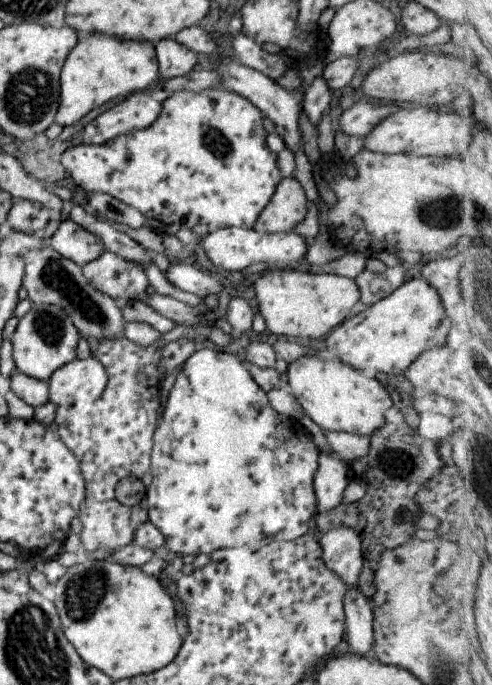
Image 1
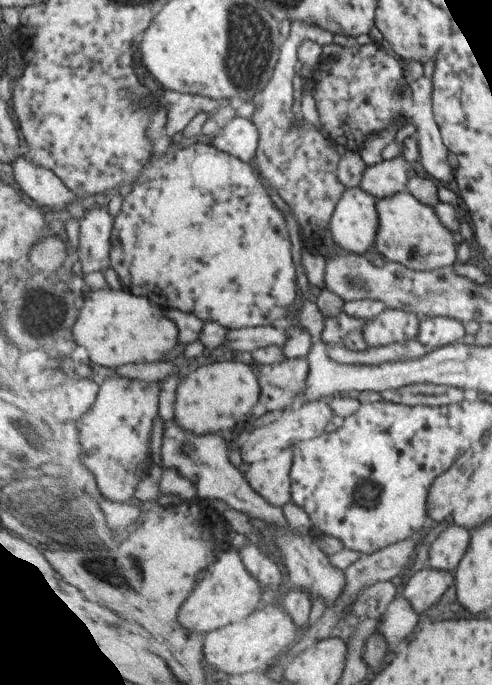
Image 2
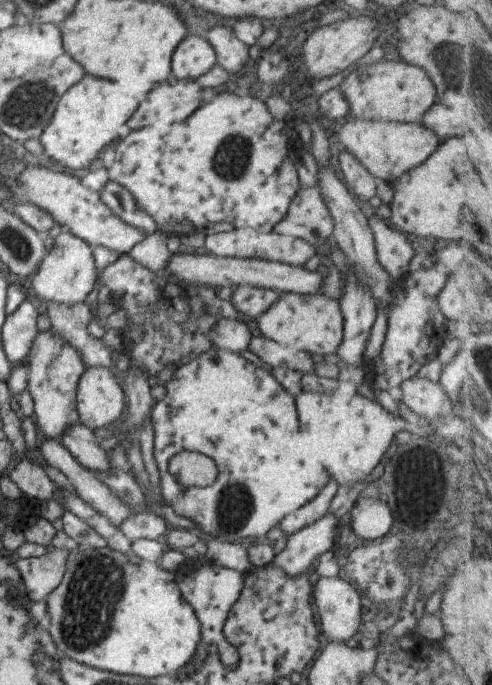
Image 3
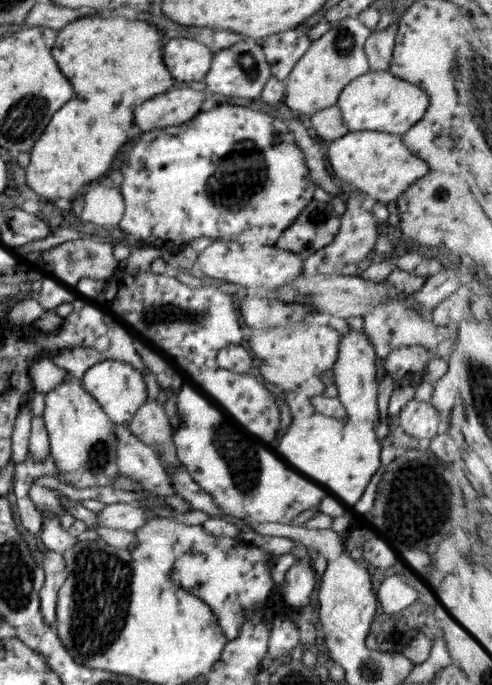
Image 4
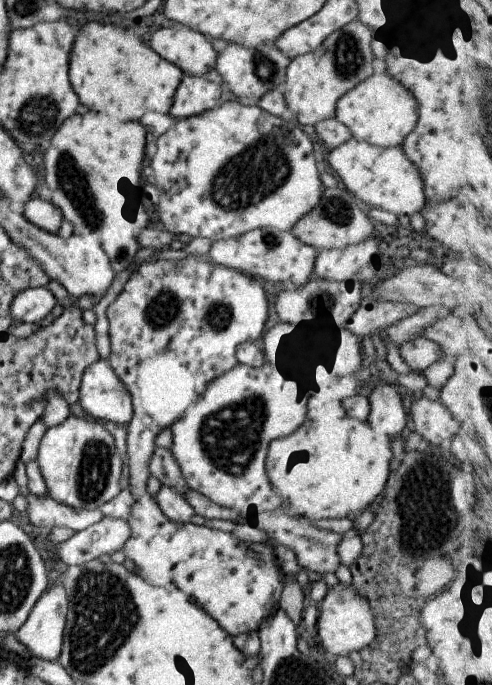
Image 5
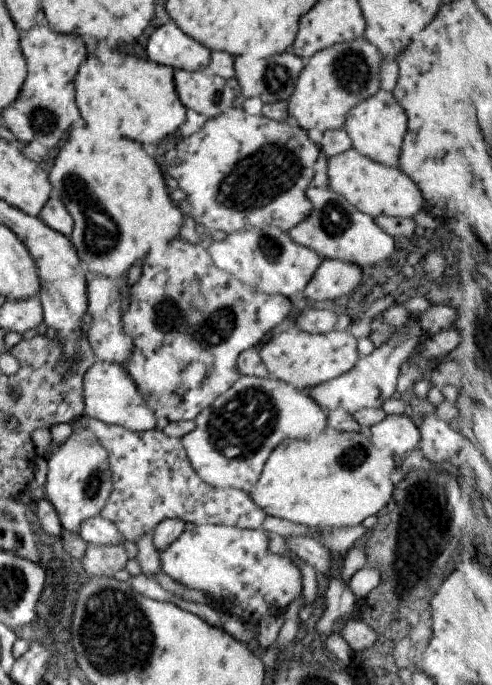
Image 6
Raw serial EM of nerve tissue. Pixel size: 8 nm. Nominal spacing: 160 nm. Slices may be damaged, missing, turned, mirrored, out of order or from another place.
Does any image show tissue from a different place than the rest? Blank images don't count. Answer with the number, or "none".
none

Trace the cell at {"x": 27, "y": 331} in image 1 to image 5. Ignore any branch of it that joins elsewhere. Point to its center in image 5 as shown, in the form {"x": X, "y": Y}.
{"x": 78, "y": 462}

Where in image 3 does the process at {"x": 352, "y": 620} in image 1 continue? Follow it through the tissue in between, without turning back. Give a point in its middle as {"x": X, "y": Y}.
{"x": 338, "y": 674}

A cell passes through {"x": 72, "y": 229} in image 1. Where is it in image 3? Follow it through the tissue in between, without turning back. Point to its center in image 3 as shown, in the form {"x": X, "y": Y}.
{"x": 67, "y": 274}

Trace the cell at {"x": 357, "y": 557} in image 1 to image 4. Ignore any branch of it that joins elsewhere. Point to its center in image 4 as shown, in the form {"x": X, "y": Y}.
{"x": 346, "y": 605}

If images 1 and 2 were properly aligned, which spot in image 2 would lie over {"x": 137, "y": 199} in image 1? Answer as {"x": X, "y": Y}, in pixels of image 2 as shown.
{"x": 414, "y": 408}

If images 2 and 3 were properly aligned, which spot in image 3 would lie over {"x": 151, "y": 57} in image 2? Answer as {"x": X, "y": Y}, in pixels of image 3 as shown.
{"x": 179, "y": 636}

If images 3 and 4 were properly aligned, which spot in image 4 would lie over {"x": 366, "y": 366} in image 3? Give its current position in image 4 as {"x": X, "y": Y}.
{"x": 358, "y": 376}

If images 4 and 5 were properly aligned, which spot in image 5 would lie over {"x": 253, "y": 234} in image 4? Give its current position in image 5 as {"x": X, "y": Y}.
{"x": 262, "y": 223}

